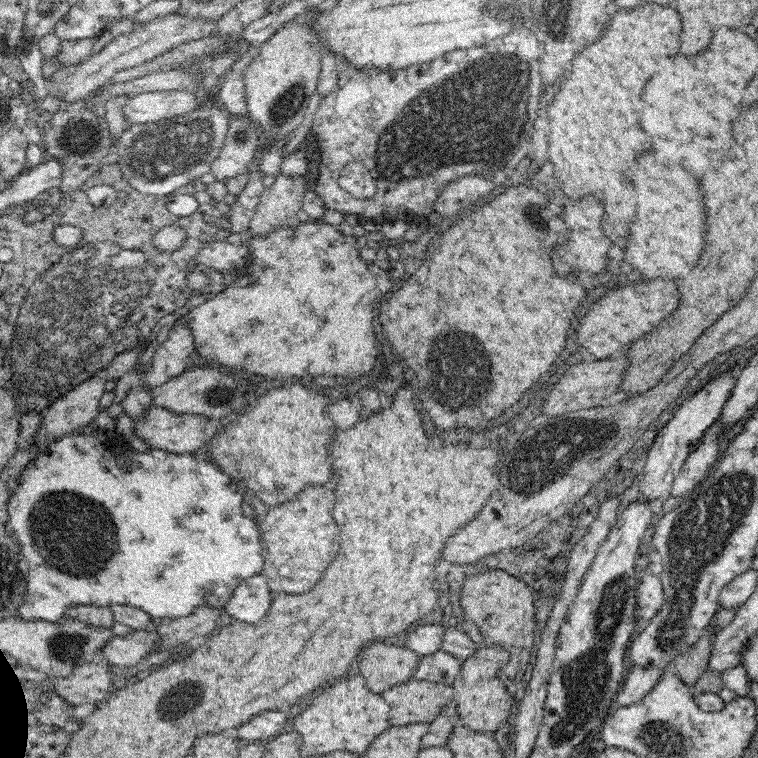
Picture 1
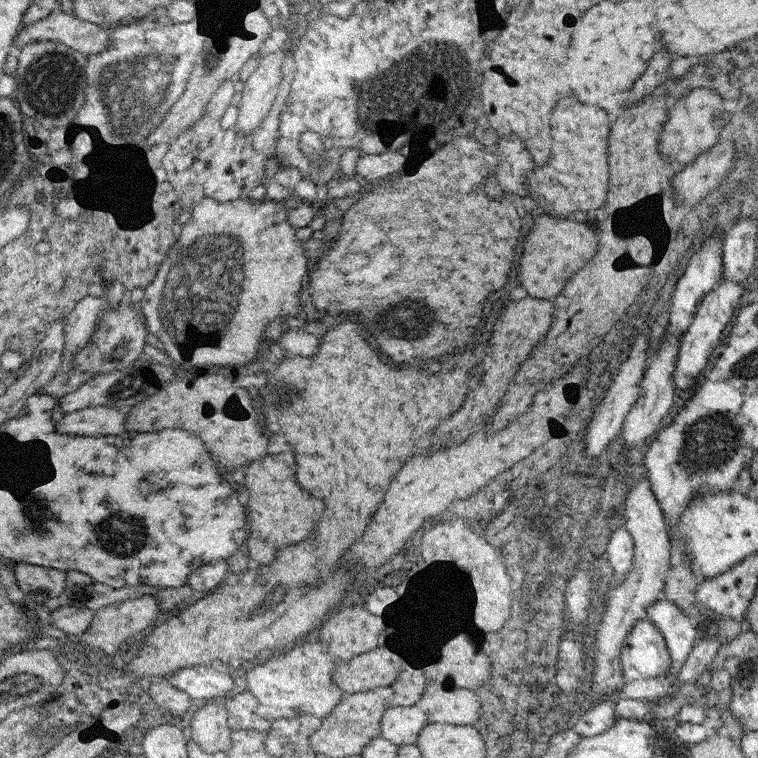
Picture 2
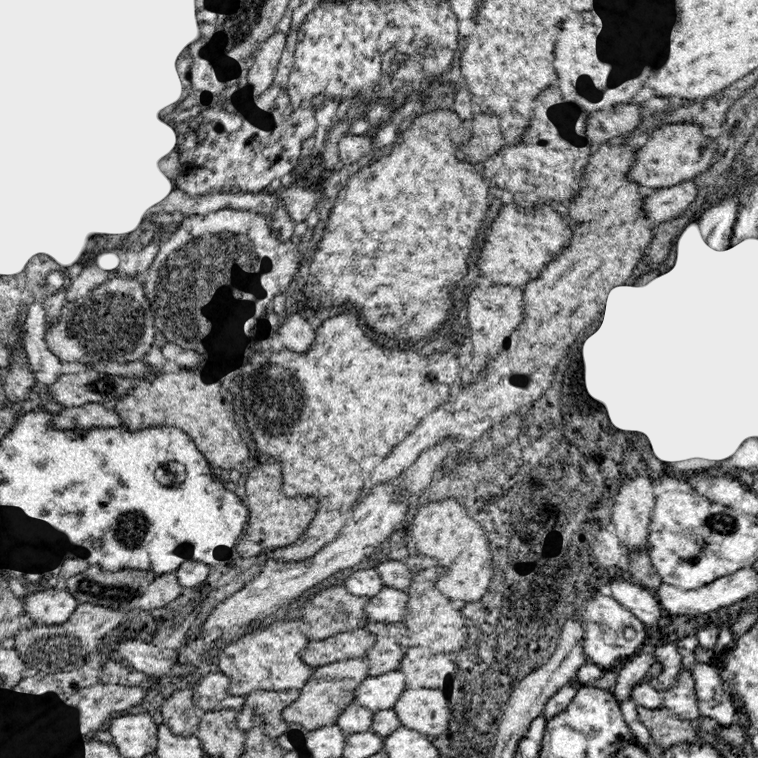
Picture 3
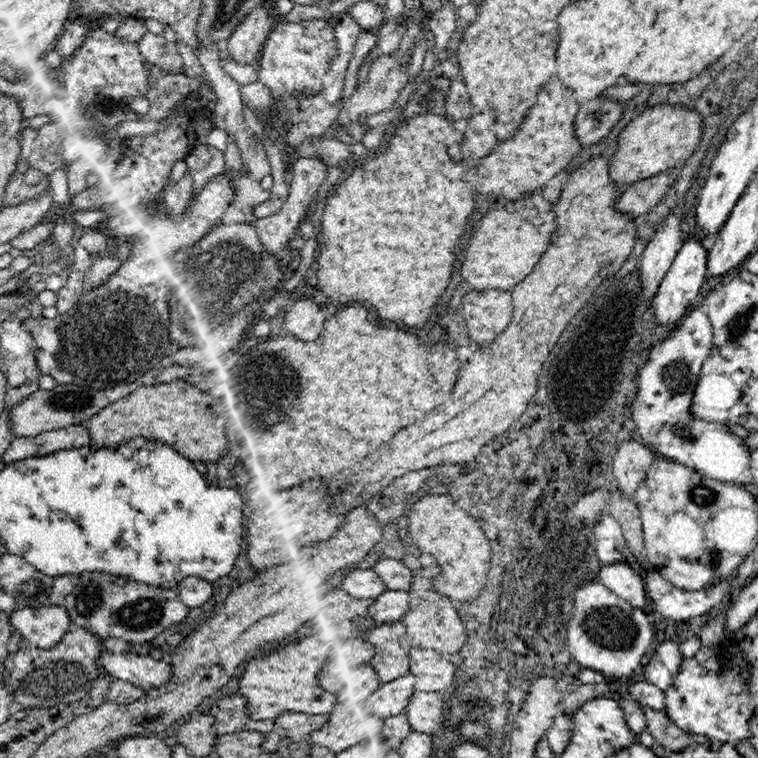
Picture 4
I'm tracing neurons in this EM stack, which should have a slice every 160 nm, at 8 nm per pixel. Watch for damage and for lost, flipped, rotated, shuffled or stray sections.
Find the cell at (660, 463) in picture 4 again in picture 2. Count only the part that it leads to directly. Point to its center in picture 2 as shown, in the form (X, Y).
(716, 530)

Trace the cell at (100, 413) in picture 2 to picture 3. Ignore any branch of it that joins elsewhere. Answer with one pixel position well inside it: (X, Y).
(93, 415)

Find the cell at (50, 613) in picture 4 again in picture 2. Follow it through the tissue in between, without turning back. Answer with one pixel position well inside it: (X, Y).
(73, 621)

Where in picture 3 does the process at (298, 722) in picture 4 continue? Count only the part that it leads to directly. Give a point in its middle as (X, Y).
(270, 706)

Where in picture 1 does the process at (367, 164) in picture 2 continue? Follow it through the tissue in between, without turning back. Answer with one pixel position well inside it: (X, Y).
(460, 194)

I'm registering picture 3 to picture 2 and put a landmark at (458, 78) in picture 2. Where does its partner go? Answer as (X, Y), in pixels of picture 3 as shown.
(453, 56)

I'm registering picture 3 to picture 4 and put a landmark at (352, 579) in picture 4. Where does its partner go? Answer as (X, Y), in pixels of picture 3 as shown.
(339, 577)

